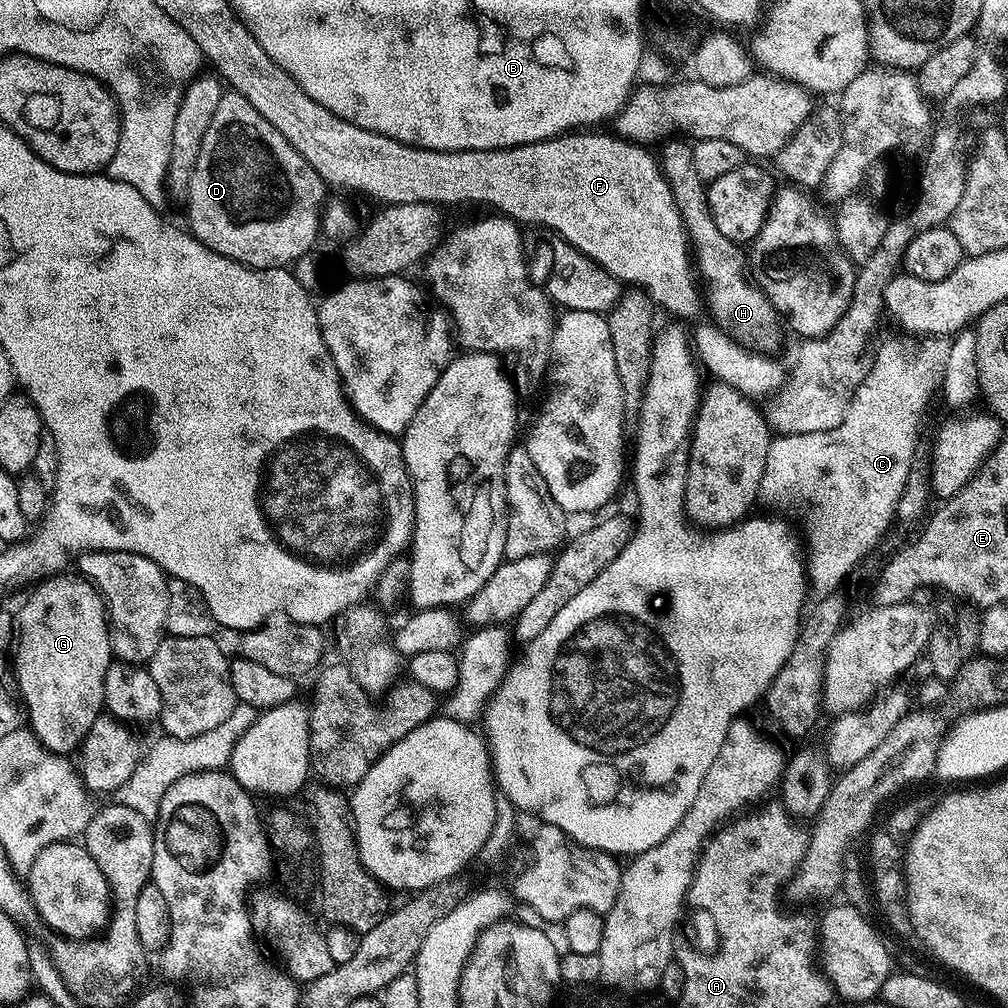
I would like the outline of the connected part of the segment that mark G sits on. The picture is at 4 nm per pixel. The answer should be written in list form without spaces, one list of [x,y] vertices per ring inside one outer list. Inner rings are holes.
[[[53,574],[39,581],[39,583],[33,587],[36,589],[29,594],[28,601],[26,601],[20,608],[20,620],[18,616],[18,626],[20,622],[20,641],[16,644],[16,664],[14,660],[14,672],[16,668],[16,680],[20,683],[21,694],[24,695],[24,700],[22,698],[22,704],[26,709],[26,720],[30,725],[31,731],[35,732],[40,741],[51,749],[52,752],[72,754],[83,745],[84,736],[90,730],[90,726],[94,726],[94,722],[105,711],[104,687],[106,686],[106,670],[114,662],[114,657],[112,654],[112,637],[110,635],[108,609],[100,591],[96,589],[95,584],[93,584],[91,580],[79,574],[73,574],[73,576],[60,575],[61,574]]]

